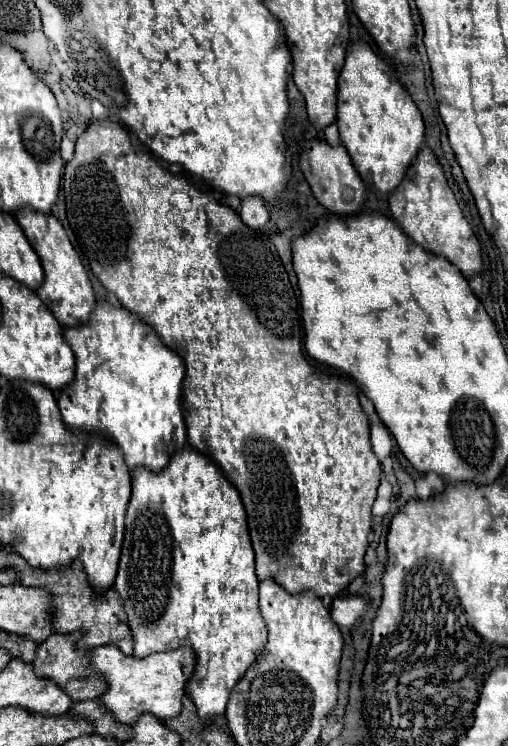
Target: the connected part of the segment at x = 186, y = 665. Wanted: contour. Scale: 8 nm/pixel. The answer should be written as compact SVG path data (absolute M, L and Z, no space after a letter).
M98 646L92 650L92 666L94 672L104 676L110 684L108 692L104 692L104 696L100 698L106 704L106 708L118 718L118 722L122 724L136 722L138 716L146 712L166 720L180 714L186 684L196 668L196 654L192 652L192 648L182 646L172 652L134 658L134 656L126 656L116 646Z

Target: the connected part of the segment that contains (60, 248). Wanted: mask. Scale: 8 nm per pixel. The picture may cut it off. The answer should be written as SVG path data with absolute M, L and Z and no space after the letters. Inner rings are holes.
M16 212L16 220L22 226L28 242L40 256L40 262L44 268L44 282L40 284L40 288L36 288L36 294L40 296L40 300L46 302L48 310L56 316L56 320L64 328L86 324L90 318L90 312L94 310L94 302L96 302L94 290L92 290L88 272L82 266L78 252L70 244L60 220L56 220L54 214L40 216L40 212Z

